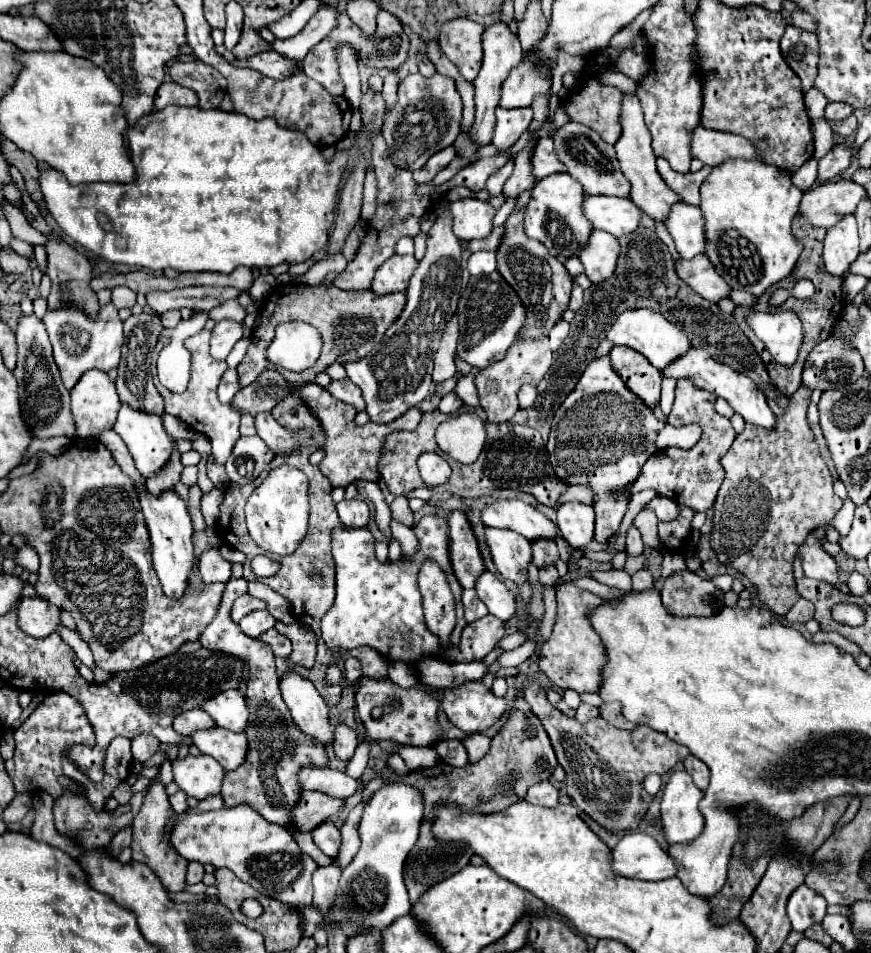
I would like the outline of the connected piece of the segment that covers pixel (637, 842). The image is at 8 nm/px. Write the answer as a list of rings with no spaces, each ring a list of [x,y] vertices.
[[[629,832],[611,848],[611,868],[617,876],[635,880],[665,880],[677,874],[675,860],[643,832]]]

